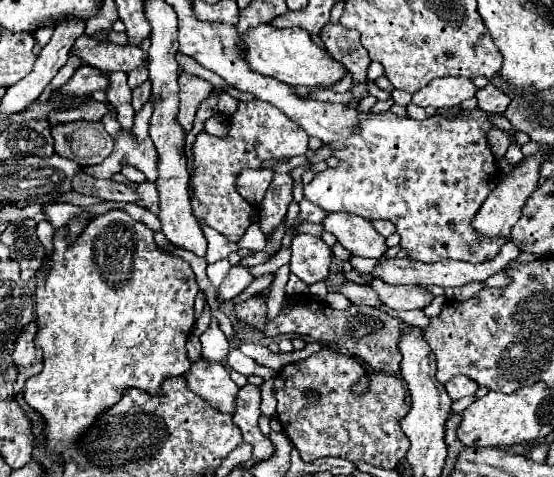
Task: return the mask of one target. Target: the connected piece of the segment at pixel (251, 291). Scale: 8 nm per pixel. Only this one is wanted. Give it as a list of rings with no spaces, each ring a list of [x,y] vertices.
[[[264,274],[263,276],[254,280],[243,292],[232,299],[233,303],[241,303],[249,299],[252,295],[263,292],[267,289],[274,279],[273,274]]]

